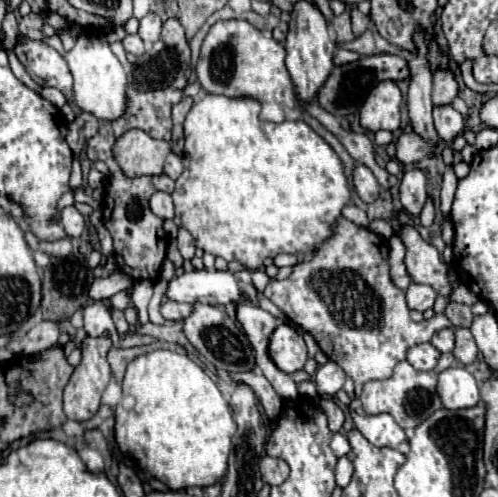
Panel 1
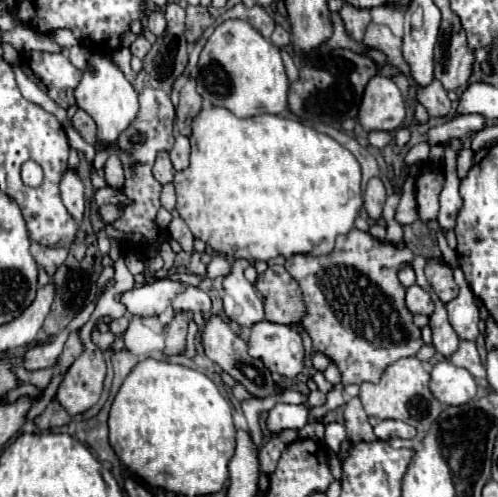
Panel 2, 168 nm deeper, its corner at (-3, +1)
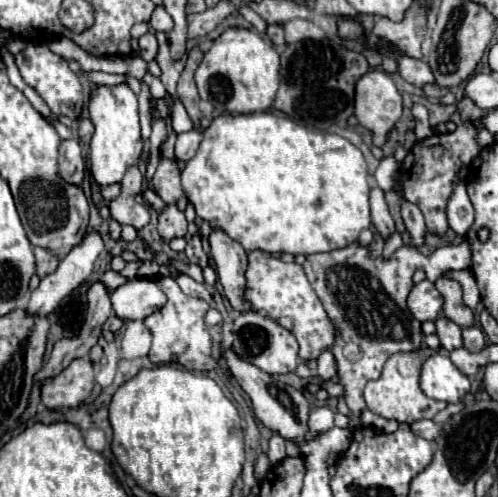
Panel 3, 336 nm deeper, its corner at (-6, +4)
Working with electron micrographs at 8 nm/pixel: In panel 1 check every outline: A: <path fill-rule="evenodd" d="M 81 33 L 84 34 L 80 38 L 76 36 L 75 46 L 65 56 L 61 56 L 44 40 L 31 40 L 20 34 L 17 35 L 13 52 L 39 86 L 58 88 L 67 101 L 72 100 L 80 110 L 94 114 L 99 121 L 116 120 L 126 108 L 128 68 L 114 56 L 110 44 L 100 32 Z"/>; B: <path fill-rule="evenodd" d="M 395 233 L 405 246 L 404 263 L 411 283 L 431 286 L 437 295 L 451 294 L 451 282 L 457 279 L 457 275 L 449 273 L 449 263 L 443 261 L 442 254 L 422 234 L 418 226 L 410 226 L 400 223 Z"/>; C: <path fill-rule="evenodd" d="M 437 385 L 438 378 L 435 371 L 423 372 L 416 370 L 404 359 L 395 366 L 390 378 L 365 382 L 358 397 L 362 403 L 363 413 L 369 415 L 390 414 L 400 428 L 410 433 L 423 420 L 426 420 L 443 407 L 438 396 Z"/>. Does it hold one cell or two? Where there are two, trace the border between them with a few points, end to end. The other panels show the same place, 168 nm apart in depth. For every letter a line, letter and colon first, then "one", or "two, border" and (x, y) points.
A: two, border (63, 56), (72, 77), (72, 99)
B: one
C: one

